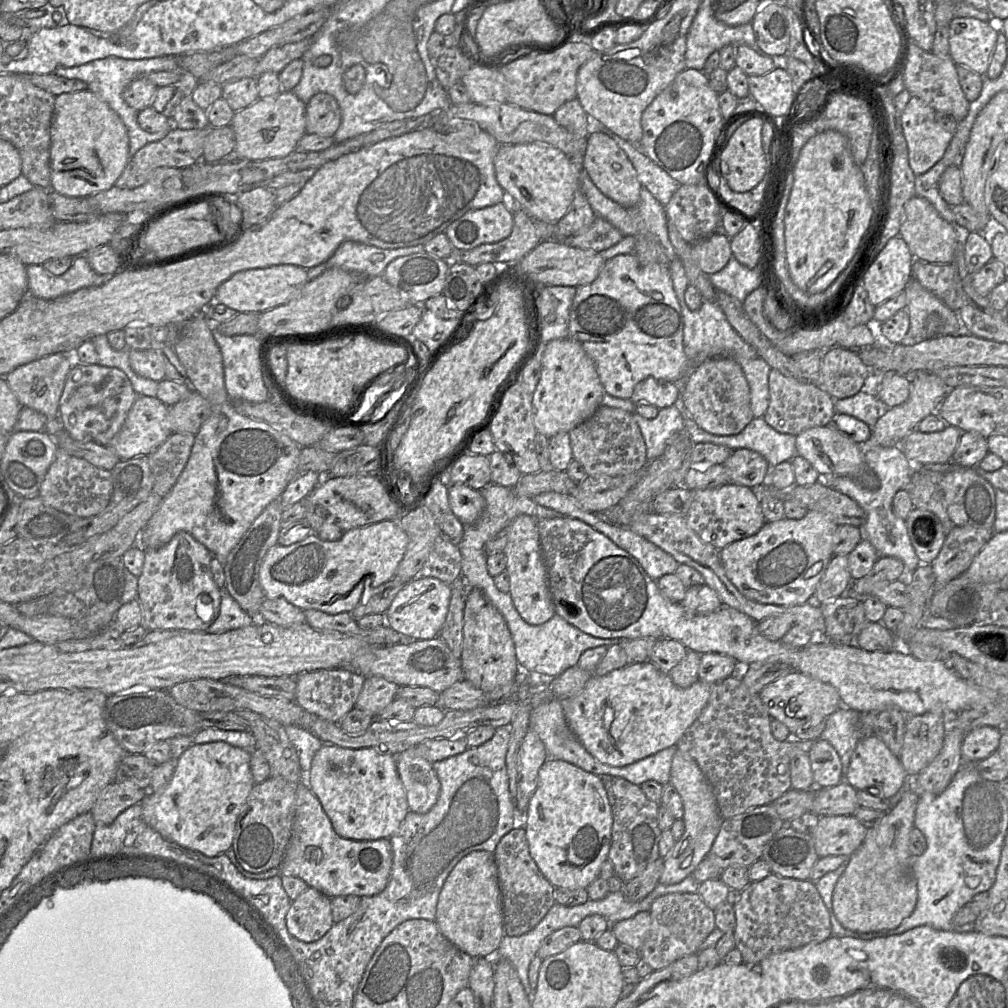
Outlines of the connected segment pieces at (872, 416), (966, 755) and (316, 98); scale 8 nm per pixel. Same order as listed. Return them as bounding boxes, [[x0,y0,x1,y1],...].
[[834,386,889,428],[961,726,1002,763],[306,93,341,137]]

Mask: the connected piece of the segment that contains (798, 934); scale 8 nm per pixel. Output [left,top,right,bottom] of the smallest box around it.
[733,873,831,964]

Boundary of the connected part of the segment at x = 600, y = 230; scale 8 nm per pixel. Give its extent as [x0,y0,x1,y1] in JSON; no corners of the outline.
[557,217,624,253]

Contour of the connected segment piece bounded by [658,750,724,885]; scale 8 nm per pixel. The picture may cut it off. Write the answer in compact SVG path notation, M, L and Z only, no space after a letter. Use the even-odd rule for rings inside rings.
M679 750L672 760L670 784L675 787L683 802L685 832L664 858L664 868L658 882L664 885L679 883L692 874L710 852L724 820L719 813L713 789L698 764Z

